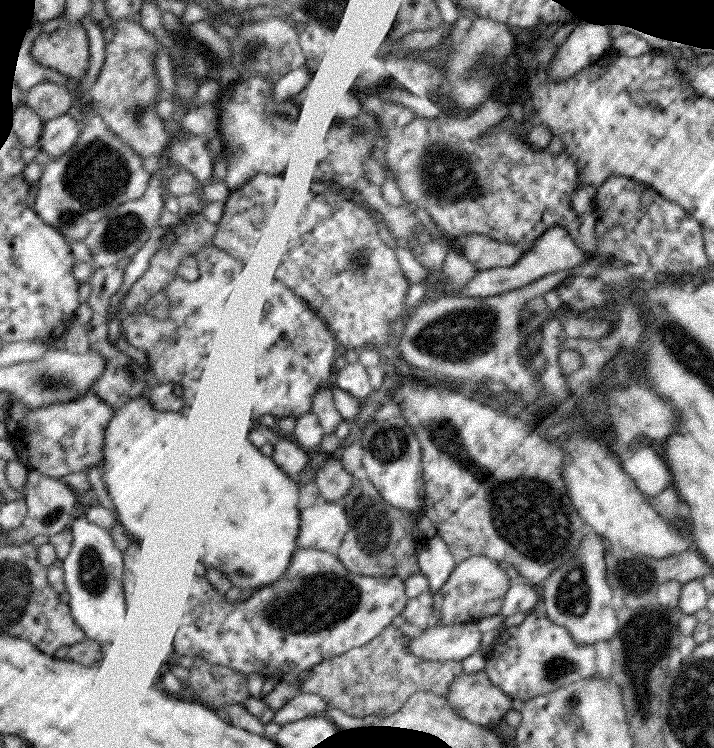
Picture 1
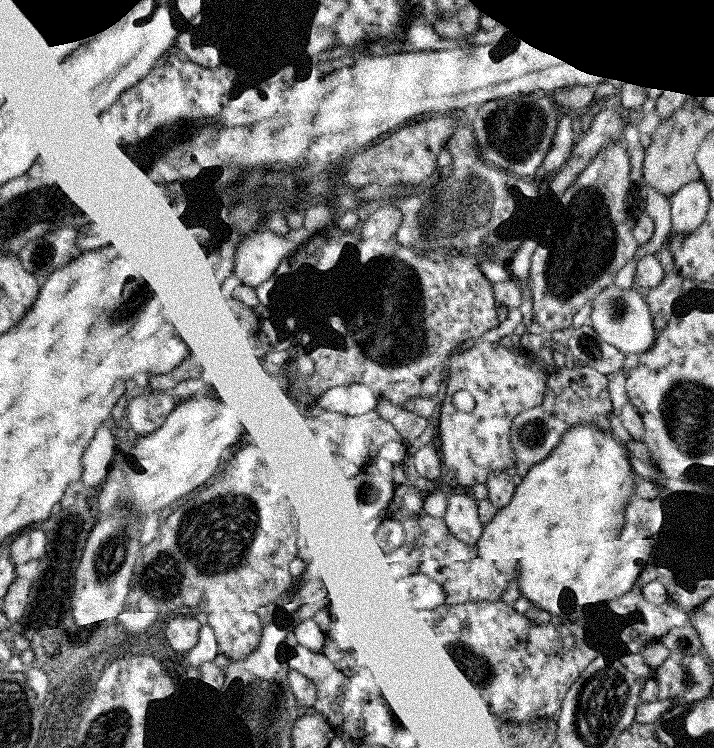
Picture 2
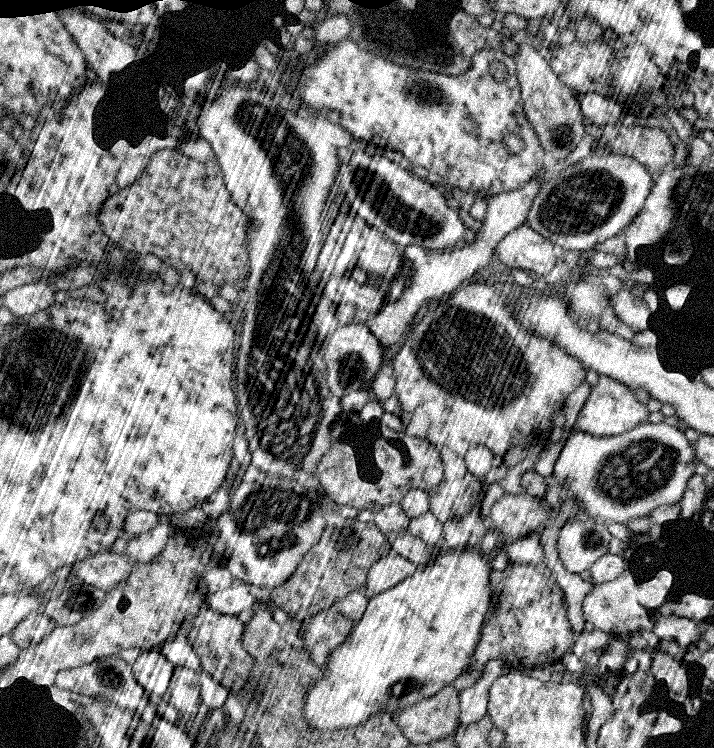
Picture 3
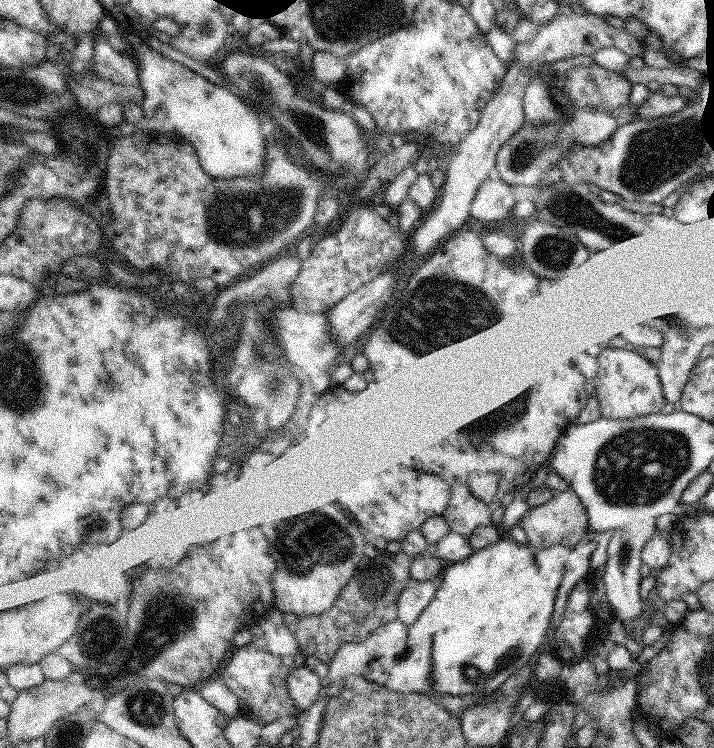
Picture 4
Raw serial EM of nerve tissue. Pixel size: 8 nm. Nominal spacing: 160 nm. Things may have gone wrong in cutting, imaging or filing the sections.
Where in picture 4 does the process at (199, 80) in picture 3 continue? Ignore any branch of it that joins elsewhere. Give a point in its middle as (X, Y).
(108, 65)

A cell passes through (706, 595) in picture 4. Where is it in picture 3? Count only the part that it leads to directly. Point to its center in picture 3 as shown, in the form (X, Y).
(674, 629)

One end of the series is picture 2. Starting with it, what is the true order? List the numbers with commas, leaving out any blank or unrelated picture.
2, 1, 4, 3

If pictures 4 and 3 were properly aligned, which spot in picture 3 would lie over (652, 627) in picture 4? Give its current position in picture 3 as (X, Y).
(593, 646)

